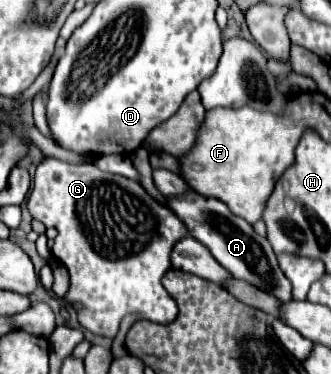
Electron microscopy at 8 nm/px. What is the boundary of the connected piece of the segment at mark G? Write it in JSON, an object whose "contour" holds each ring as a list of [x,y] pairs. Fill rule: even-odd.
{"contour":[[[46,157],[34,177],[34,189],[28,197],[28,211],[32,219],[42,221],[46,227],[58,231],[52,253],[58,257],[70,273],[70,289],[64,295],[68,303],[80,303],[78,323],[94,335],[114,339],[120,321],[128,313],[138,313],[142,319],[154,323],[172,323],[178,315],[176,301],[164,291],[162,277],[170,269],[172,245],[186,235],[184,223],[156,199],[152,199],[138,181],[122,175],[100,171],[92,163],[72,165],[60,159]]]}

